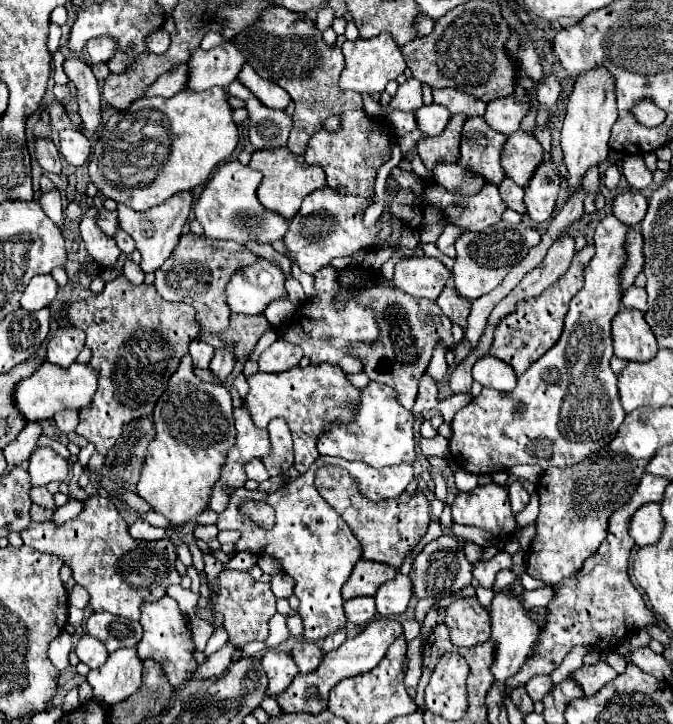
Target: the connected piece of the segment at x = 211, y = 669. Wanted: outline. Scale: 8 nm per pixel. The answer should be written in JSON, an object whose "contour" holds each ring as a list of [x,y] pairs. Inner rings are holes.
{"contour":[[[226,644],[226,646],[220,648],[218,652],[210,654],[210,656],[204,660],[204,664],[200,664],[200,666],[196,668],[196,672],[192,674],[192,680],[210,680],[210,678],[220,676],[222,672],[226,672],[226,668],[228,668],[230,662],[232,662],[230,656],[232,656],[234,650],[236,650],[236,646]]]}

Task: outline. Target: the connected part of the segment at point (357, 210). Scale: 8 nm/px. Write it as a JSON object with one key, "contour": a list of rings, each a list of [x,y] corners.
{"contour":[[[328,186],[306,196],[300,212],[290,222],[288,236],[284,236],[284,244],[290,250],[290,260],[294,260],[302,272],[314,274],[328,266],[332,258],[350,256],[360,248],[382,248],[378,242],[380,226],[376,224],[374,228],[366,228],[362,222],[366,210],[364,204],[368,204],[368,200],[362,200],[360,196],[340,196]]]}

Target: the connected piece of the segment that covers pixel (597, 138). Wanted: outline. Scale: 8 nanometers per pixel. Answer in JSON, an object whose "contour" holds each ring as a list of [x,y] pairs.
{"contour":[[[594,68],[592,72],[582,74],[570,94],[566,106],[566,120],[560,132],[560,148],[564,154],[564,164],[568,170],[568,196],[574,196],[582,190],[582,178],[590,166],[600,166],[610,152],[608,138],[612,124],[616,122],[616,96],[614,80],[606,68]]]}

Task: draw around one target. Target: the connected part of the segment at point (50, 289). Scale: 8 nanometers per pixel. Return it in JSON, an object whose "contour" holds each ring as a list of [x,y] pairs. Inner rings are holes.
{"contour":[[[34,276],[20,300],[24,310],[42,310],[56,298],[58,284],[52,276]]]}

